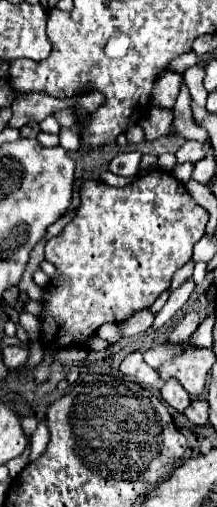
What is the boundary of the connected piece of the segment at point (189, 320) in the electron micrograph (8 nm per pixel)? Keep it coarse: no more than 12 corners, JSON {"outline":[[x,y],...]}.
{"outline":[[198,313],[186,317],[170,333],[170,341],[186,343],[200,325]]}

